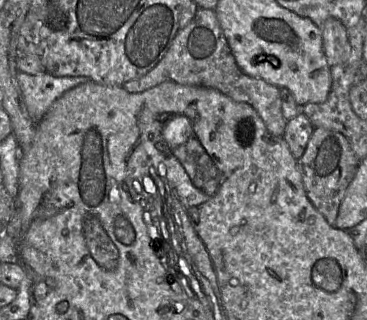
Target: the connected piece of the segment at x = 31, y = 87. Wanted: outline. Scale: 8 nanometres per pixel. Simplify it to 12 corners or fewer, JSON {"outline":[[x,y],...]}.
{"outline":[[20,71],[16,79],[34,124],[66,91],[90,80]]}

